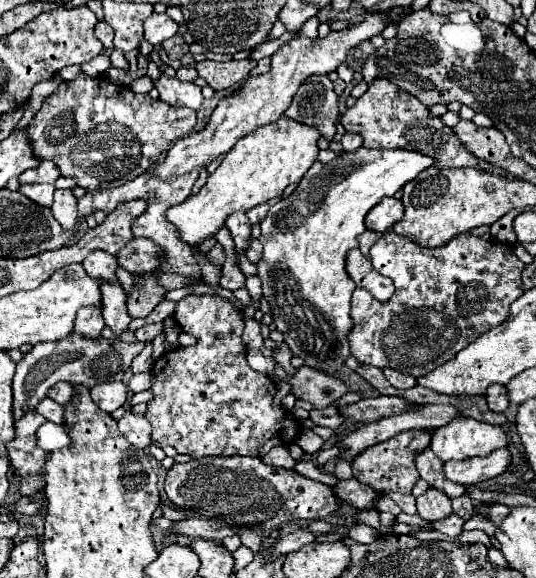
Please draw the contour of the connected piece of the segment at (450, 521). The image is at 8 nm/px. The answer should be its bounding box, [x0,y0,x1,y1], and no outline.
[433,513,465,537]

